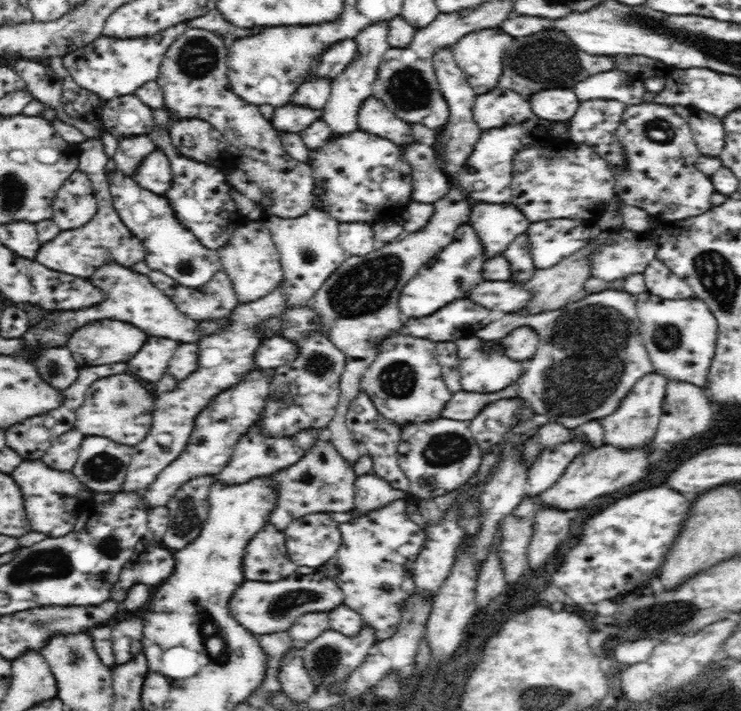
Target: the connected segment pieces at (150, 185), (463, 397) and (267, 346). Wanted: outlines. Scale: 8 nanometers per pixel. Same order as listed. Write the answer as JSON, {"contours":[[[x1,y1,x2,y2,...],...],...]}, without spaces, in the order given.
{"contours":[[[156,149,148,154,138,167,132,178,143,189,158,195,164,195,170,190,173,184,170,162,165,154,160,154,160,150]],[[456,392,454,398,446,402,446,408,440,412,440,415,442,415,442,418,468,422,474,416,478,416,478,412,490,402,494,402,494,398,490,396,490,393,470,394,470,392]],[[280,335,261,341,255,350,254,362,262,369,273,369,292,362,297,355,297,346]]]}

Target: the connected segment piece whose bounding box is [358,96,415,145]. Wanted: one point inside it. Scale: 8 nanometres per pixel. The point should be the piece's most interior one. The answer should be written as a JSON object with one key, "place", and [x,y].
{"place":[374,118]}

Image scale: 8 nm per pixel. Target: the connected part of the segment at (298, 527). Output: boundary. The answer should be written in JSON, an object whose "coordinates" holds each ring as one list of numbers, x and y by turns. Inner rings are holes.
{"coordinates":[[324,512,294,519,285,531,289,558,298,566,322,566,341,548,338,526,340,523]]}

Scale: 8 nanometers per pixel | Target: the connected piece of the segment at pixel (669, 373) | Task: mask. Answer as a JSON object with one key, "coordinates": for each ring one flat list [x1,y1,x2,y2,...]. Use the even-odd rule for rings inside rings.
{"coordinates":[[648,290,635,295,640,334,654,372,698,387,707,383,709,368,716,352,716,317,699,298,663,299]]}

